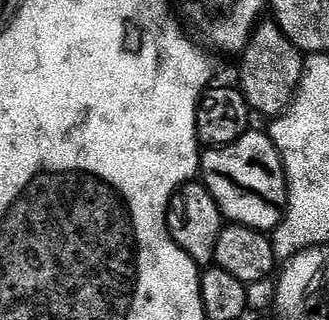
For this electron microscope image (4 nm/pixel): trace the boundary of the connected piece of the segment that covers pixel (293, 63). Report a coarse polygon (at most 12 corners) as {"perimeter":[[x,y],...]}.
{"perimeter":[[274,19],[256,23],[238,83],[252,113],[291,103],[305,56]]}

